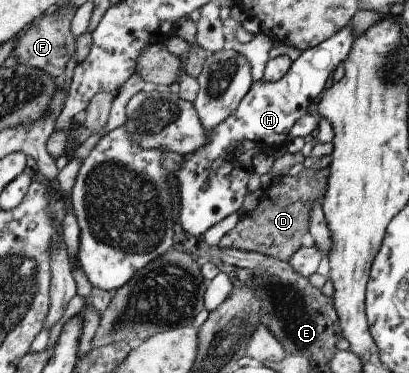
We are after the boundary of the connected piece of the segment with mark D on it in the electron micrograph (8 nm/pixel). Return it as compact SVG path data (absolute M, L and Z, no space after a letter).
M317 166L303 168L303 170L293 176L285 174L272 179L262 190L260 200L255 209L242 215L235 227L225 237L221 237L219 247L235 247L238 250L259 252L276 260L287 262L291 254L294 254L301 247L299 245L301 237L308 232L308 225L310 224L311 204L317 199L321 199L326 188L326 179L326 169L319 169Z

